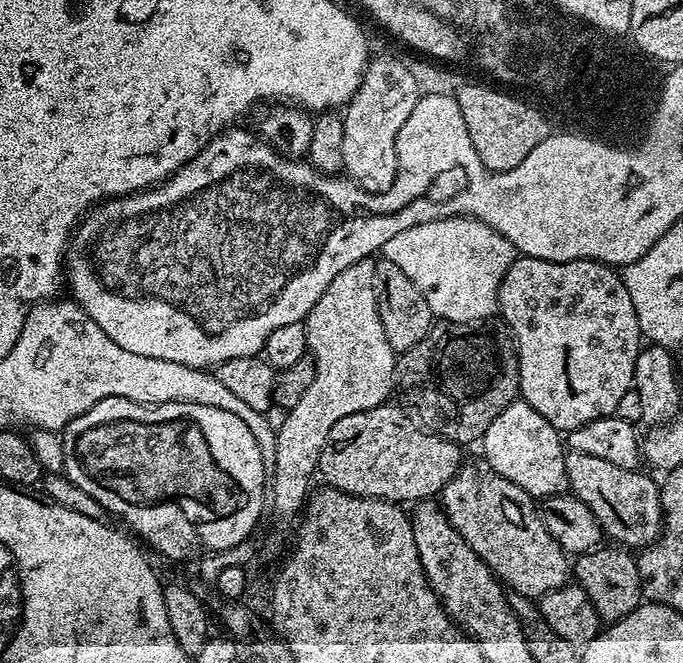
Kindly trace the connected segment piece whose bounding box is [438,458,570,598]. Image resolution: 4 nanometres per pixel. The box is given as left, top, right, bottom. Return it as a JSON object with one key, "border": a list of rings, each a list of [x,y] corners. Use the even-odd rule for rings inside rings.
{"border":[[[477,458],[461,463],[457,470],[446,482],[443,492],[438,497],[449,522],[454,530],[460,532],[461,538],[469,544],[471,550],[484,560],[486,566],[492,569],[493,575],[503,582],[517,596],[539,598],[550,590],[558,590],[570,580],[570,556],[546,530],[544,519],[540,517],[533,497],[526,490],[514,486],[510,478],[502,478],[488,465],[487,460]]]}

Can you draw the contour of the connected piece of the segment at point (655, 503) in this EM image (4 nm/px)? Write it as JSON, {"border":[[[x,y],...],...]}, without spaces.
{"border":[[[573,451],[565,455],[564,461],[571,495],[590,506],[590,514],[600,523],[603,535],[612,539],[609,541],[628,550],[643,550],[659,538],[664,526],[660,484],[652,481],[644,470],[614,466],[602,458],[594,458],[594,454]]]}

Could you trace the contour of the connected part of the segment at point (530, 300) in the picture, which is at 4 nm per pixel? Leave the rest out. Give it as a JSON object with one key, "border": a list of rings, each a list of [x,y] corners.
{"border":[[[517,255],[502,278],[496,302],[499,319],[508,325],[508,330],[511,332],[513,340],[516,341],[516,353],[520,363],[520,396],[527,404],[534,406],[534,410],[538,410],[538,414],[542,414],[542,418],[546,418],[546,422],[550,422],[550,426],[554,426],[557,432],[567,434],[578,430],[578,426],[586,426],[586,422],[594,422],[603,416],[613,415],[622,394],[633,391],[634,362],[638,362],[642,337],[638,326],[638,314],[634,310],[634,302],[630,302],[630,290],[626,290],[623,275],[615,267],[599,264],[596,260],[552,262]]]}

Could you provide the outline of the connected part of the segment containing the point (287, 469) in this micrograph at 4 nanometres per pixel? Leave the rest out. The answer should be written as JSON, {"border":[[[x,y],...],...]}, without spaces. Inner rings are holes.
{"border":[[[372,258],[346,266],[346,270],[326,286],[322,298],[314,302],[303,321],[316,373],[306,394],[298,398],[298,406],[287,409],[285,416],[288,417],[278,424],[278,450],[270,454],[270,508],[276,511],[276,520],[284,528],[291,529],[301,515],[310,494],[308,483],[312,475],[317,475],[320,451],[326,446],[326,438],[330,438],[330,430],[334,430],[334,422],[342,422],[346,414],[381,407],[387,401],[384,399],[393,395],[398,354],[390,342],[386,342],[386,330],[382,330],[375,269],[376,260]]]}

